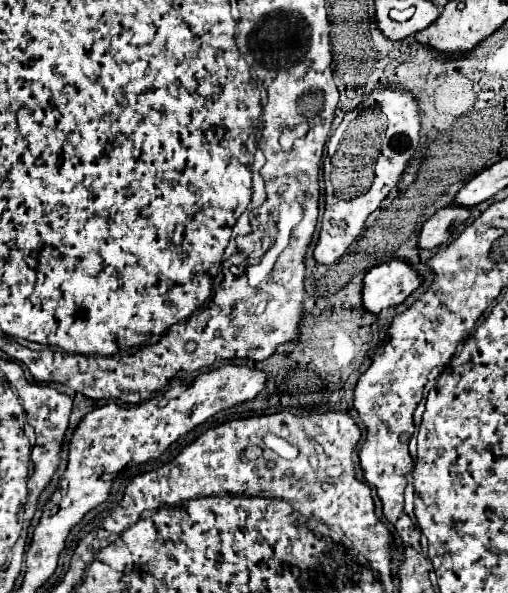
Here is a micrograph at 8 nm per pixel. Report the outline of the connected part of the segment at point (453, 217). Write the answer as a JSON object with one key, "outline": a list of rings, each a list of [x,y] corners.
{"outline":[[[443,208],[443,210],[437,210],[421,228],[419,232],[419,238],[417,238],[417,248],[421,250],[431,250],[431,248],[439,248],[443,246],[453,228],[457,228],[459,224],[467,222],[469,220],[469,214],[471,210],[469,208]]]}

